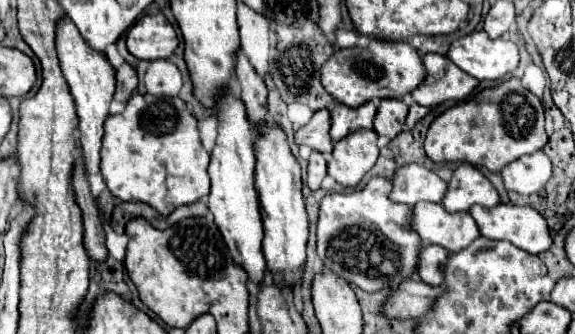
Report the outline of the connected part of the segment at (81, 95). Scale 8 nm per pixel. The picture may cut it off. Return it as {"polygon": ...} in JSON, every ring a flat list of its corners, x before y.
{"polygon":[[70,18,60,20,56,34,58,34,56,50,58,50,60,66,62,66,64,78,68,80,70,92,76,102,76,112,80,118,80,148,82,148,82,158,84,158,82,164,84,164,86,176,90,176,90,174,100,172,100,148,102,148,102,136,104,136,104,120,110,114,110,102,112,102,114,88,116,88,114,68,102,54,88,48,88,44,80,38]]}

